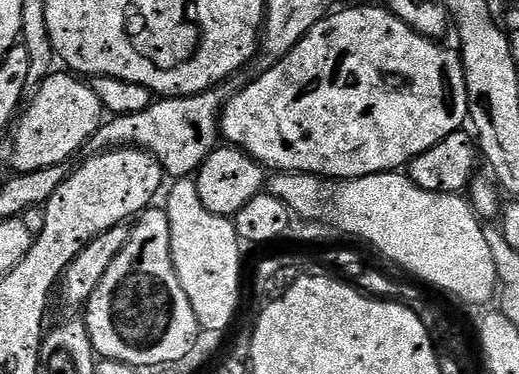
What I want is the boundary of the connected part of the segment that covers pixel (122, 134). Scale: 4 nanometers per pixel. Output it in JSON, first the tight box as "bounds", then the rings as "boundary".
{"bounds":[86,73,249,180],"boundary":[[[236,73],[210,91],[191,96],[159,97],[141,109],[140,113],[112,116],[87,143],[86,152],[92,155],[121,147],[137,147],[140,151],[151,154],[172,180],[194,176],[220,142],[219,116],[222,115],[227,100],[247,86],[249,79],[245,76],[246,74]]]}

